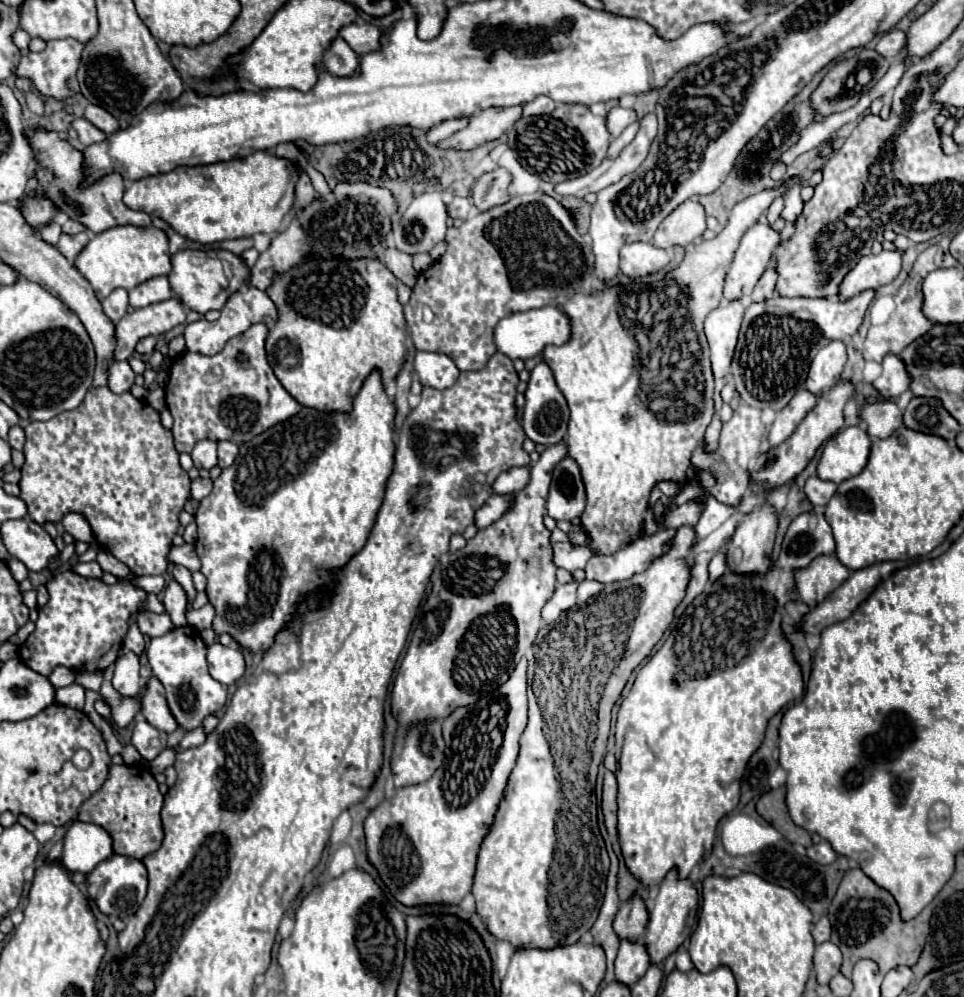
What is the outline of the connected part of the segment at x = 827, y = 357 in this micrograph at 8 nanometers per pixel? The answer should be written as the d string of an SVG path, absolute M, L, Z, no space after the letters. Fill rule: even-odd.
M842 341L828 343L812 361L808 371L806 387L810 393L820 395L826 387L832 387L834 381L840 377L846 363L846 345Z

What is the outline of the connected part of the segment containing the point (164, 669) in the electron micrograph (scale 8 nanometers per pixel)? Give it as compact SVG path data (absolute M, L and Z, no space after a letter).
M176 627L170 633L152 639L146 655L152 667L152 675L158 677L166 689L166 699L178 725L186 731L200 727L206 715L212 715L226 705L226 687L210 677L206 667L206 643L194 627Z

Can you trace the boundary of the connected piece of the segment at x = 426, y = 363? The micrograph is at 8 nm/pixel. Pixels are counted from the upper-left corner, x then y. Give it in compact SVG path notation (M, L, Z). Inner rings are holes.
M418 351L414 357L414 369L418 373L418 379L424 387L434 389L448 389L454 385L454 379L458 379L458 367L454 361L442 353L426 353Z

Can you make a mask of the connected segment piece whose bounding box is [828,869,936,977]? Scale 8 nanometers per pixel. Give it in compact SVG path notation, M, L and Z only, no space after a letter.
M850 869L846 873L846 879L842 879L838 895L834 897L834 903L828 911L828 917L832 921L830 941L844 953L842 973L848 977L858 959L874 959L880 965L882 975L898 965L912 967L918 961L924 941L930 933L930 915L934 907L936 901L930 903L918 917L904 921L900 917L898 903L886 889L878 887L862 869Z

